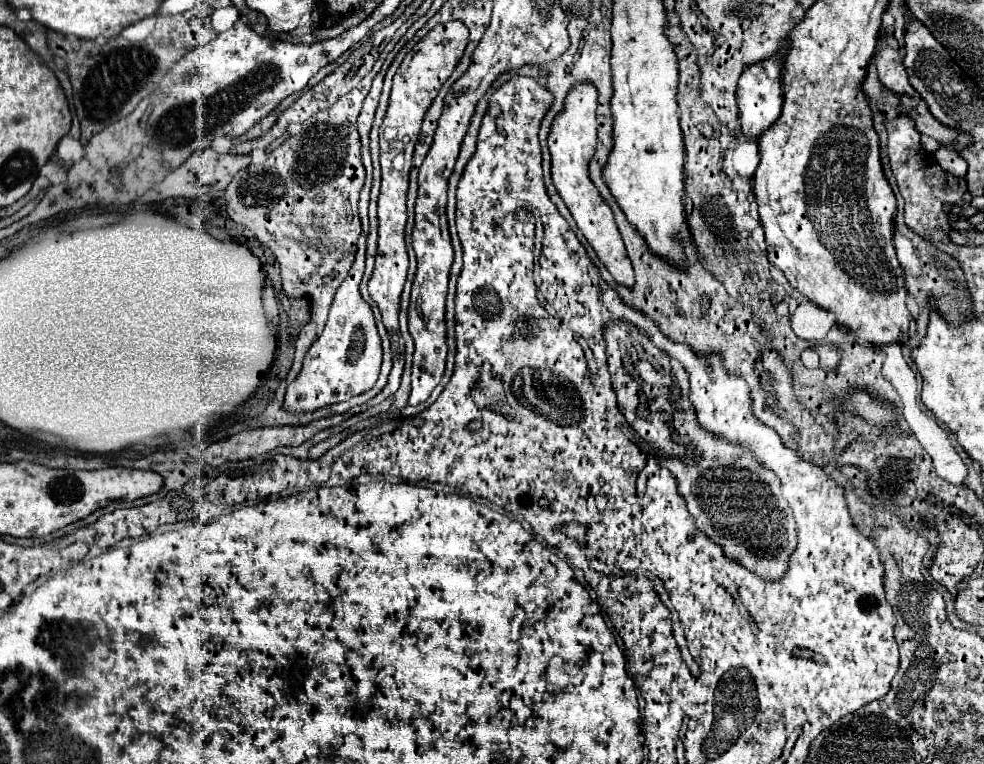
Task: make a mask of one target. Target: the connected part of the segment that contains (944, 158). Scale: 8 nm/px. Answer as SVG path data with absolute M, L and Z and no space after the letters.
M941 146L939 150L933 152L933 158L937 160L937 164L945 172L949 172L953 176L965 176L965 172L967 172L967 162L955 150L949 150L949 148Z

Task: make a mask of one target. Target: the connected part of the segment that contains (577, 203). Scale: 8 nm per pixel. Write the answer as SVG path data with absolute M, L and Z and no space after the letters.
M587 80L573 84L569 94L565 96L561 114L555 116L547 136L547 144L551 152L551 176L559 196L573 214L577 228L593 246L597 258L605 264L613 280L621 286L633 286L633 278L635 278L633 266L629 262L629 256L625 254L625 246L617 230L617 224L613 220L611 208L605 204L605 200L599 196L597 188L589 180L589 160L597 146L595 110L597 110L597 88Z

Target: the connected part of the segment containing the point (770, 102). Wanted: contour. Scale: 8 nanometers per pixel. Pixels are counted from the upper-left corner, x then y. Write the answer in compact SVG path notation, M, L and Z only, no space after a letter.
M781 56L769 58L765 62L757 62L749 68L739 78L739 88L737 88L737 106L739 106L739 120L741 120L741 130L747 140L757 140L769 126L773 126L781 114L781 72L783 72L783 62Z

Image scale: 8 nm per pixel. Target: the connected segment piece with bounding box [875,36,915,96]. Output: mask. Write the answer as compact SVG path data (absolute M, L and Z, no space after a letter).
M885 36L883 42L885 42L885 48L875 52L875 66L877 66L879 80L891 92L915 96L915 90L911 88L911 84L907 80L907 74L905 74L901 46L897 44L897 40L893 36Z

